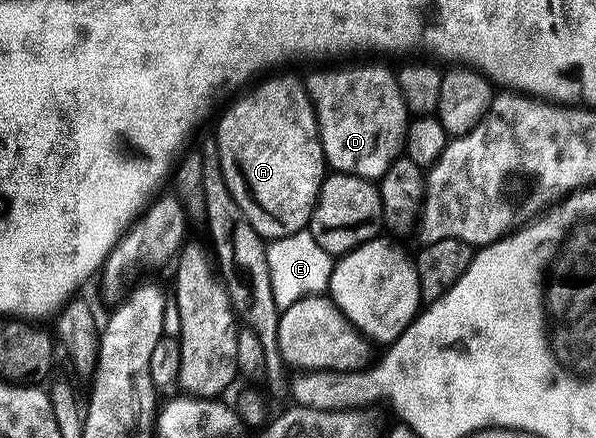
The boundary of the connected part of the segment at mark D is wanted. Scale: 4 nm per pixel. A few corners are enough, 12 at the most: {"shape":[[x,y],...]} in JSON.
{"shape":[[384,67],[306,82],[333,172],[379,180],[410,112]]}

